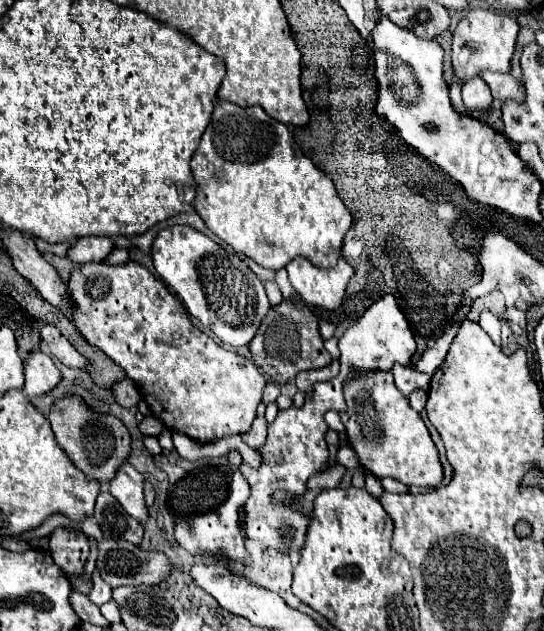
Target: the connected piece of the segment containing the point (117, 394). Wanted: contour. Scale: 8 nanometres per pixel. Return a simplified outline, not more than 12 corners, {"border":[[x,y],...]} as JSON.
{"border":[[131,379],[113,383],[115,403],[125,409],[137,407],[141,393]]}

